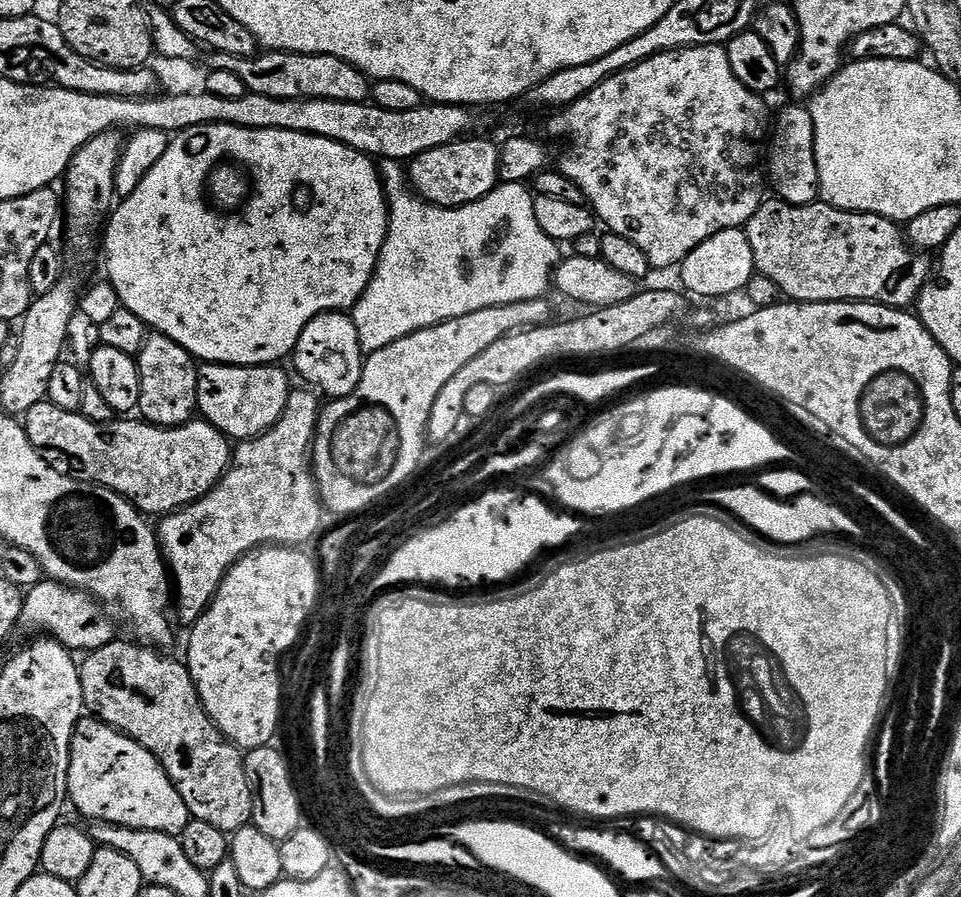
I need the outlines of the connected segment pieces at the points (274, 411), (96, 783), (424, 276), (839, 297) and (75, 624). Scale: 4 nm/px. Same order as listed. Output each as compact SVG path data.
M201 363L198 368L198 390L196 391L196 406L199 415L213 424L229 441L239 442L253 440L261 436L268 428L273 428L288 409L288 376L280 366L265 366L262 368L243 368L233 364Z
M82 718L72 731L72 753L68 763L67 799L91 822L113 824L134 830L154 830L162 834L179 837L189 822L188 804L178 794L176 784L166 774L166 770L138 742L134 742L125 732L112 728L95 718Z
M380 160L378 167L380 169L380 181L384 184L384 196L388 200L388 233L386 242L382 246L382 254L378 258L378 266L372 275L370 286L362 294L359 302L350 309L350 315L357 327L358 342L361 343L363 351L371 354L382 350L382 346L390 346L390 342L398 342L398 338L406 338L410 333L417 332L423 328L429 328L435 324L440 324L444 320L453 320L462 318L474 310L486 310L487 308L497 308L506 306L514 302L530 302L547 297L550 289L553 287L552 274L557 264L562 259L561 245L557 241L551 240L538 226L538 218L534 218L534 196L528 193L523 183L504 184L497 183L496 189L486 198L482 198L472 205L467 204L461 208L440 208L436 204L430 204L420 199L412 190L412 185L408 183L408 174L405 165L398 160Z
M779 198L765 199L760 209L750 218L746 225L746 231L750 238L750 250L754 250L754 262L757 273L764 275L770 282L777 285L781 293L789 301L801 304L839 304L841 302L871 302L884 304L887 308L903 308L915 305L924 285L930 279L930 268L928 272L929 257L925 253L915 249L906 239L906 232L897 221L887 220L885 216L870 214L869 212L847 212L841 208L835 208L832 204L815 202L806 205L788 204Z
M45 578L25 591L19 627L36 632L32 634L47 634L73 654L87 654L111 644L114 639L112 624L103 611L107 612L88 593Z

